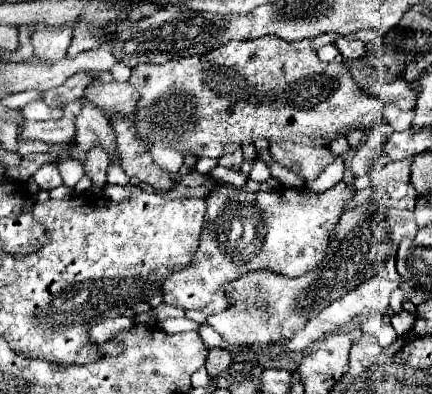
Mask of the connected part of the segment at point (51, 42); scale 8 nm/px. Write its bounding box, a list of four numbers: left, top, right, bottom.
[33,25,73,61]

